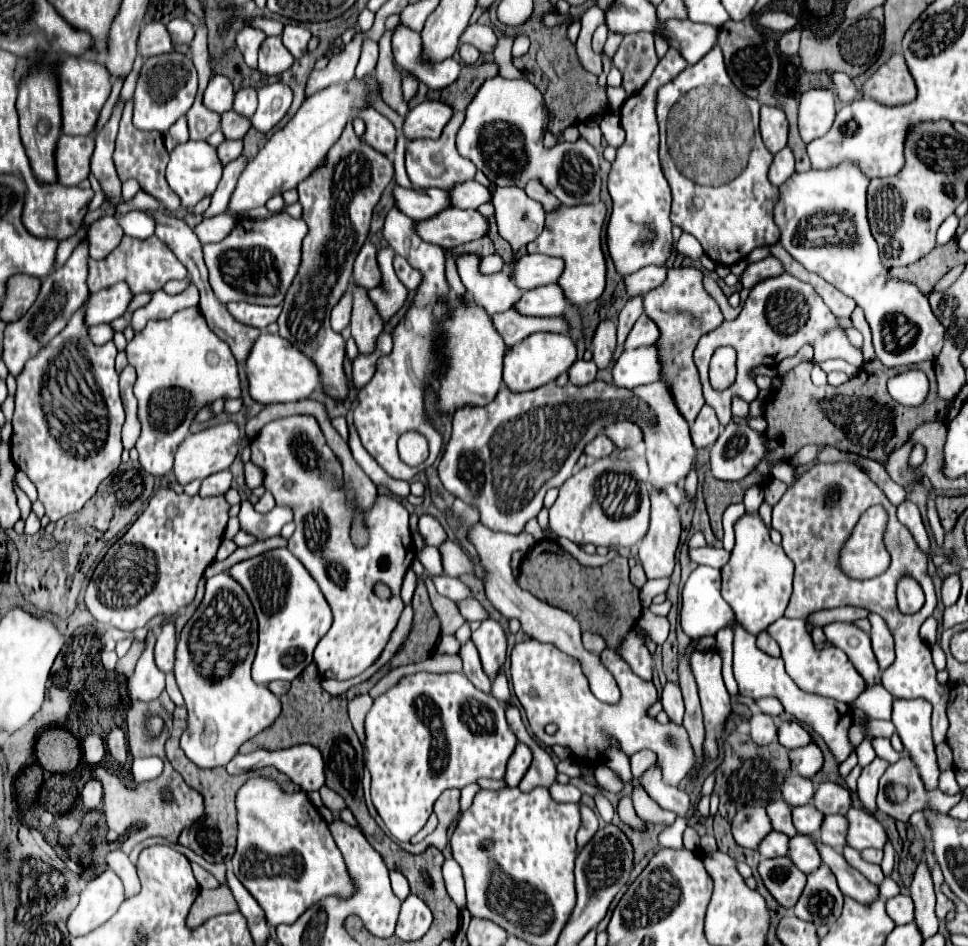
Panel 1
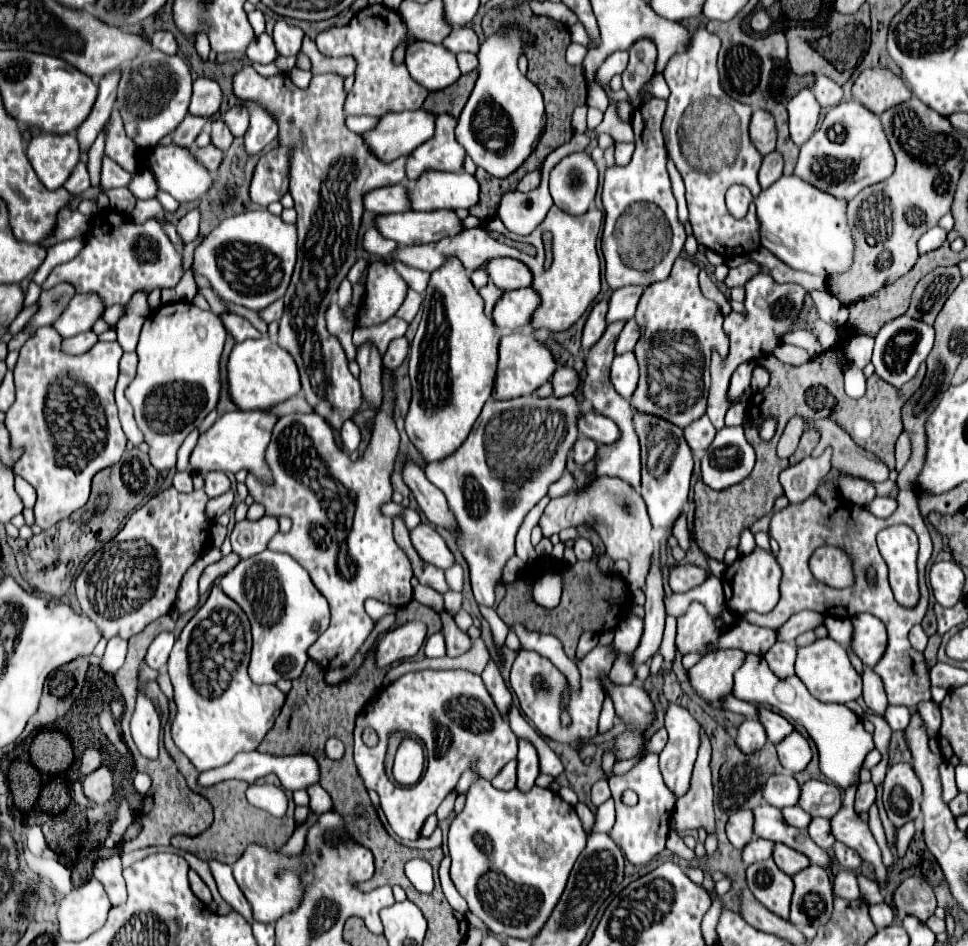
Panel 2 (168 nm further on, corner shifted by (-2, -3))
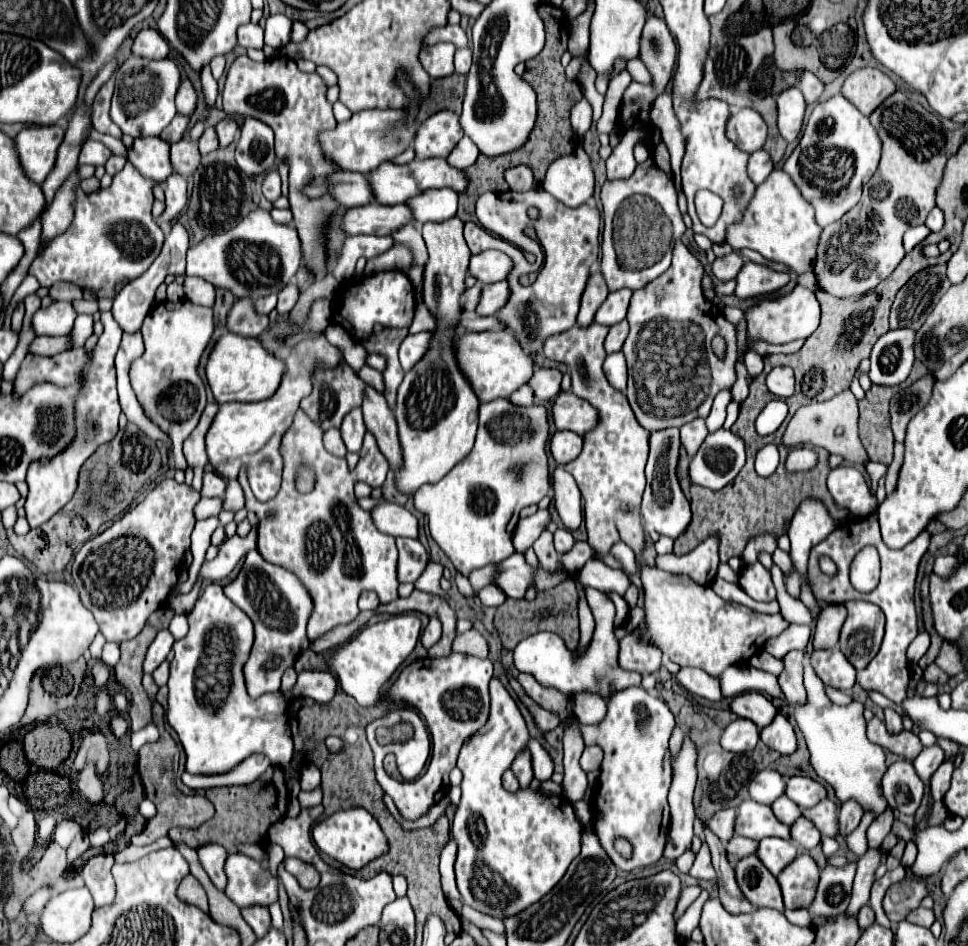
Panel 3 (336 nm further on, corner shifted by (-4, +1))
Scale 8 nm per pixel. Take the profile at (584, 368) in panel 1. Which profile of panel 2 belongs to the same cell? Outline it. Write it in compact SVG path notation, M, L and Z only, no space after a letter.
M558 368L554 378L552 378L552 384L554 384L554 396L568 396L568 394L574 394L580 386L580 374L574 370L574 368Z

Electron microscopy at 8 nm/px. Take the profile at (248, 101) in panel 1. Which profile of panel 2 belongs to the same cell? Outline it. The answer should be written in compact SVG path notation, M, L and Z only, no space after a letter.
M234 106L230 108L226 114L224 114L224 122L228 124L230 132L234 136L244 136L246 130L248 130L248 108L244 106Z

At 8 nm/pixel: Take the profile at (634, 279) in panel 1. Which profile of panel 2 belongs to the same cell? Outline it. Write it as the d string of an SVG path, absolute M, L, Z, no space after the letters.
M632 284L632 286L624 286L614 290L612 298L610 298L610 308L608 308L608 322L616 322L616 320L630 320L636 312L636 306L642 298L644 286Z

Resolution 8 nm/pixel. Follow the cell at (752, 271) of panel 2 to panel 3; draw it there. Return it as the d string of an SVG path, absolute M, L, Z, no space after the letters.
M736 252L720 256L712 262L712 274L722 282L734 280L734 274L738 274L740 268L742 268L742 258Z

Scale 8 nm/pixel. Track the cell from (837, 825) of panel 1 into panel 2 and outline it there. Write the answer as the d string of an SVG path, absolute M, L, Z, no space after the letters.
M814 818L814 820L810 822L810 826L808 826L808 832L810 832L812 840L814 840L820 848L832 850L836 838L834 838L832 832L830 832L830 820L828 820L828 818Z

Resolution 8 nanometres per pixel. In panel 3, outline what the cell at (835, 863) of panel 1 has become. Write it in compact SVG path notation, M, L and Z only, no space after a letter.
M746 800L736 808L734 834L746 836L750 840L760 842L766 836L778 836L790 840L790 826L778 822L770 810L770 806L762 806L758 802Z

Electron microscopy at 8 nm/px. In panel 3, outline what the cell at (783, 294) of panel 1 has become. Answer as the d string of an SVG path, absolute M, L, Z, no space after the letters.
M744 260L734 280L736 280L734 296L750 298L750 296L760 296L760 294L780 290L784 284L788 284L790 278L786 272L778 272L778 270L772 270L770 266Z

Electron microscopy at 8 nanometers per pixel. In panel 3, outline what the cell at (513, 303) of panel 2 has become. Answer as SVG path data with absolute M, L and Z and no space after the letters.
M506 282L484 284L482 292L480 292L480 302L476 306L476 314L478 316L492 316L494 310L498 310L498 306L502 306L506 302L506 294L510 294Z

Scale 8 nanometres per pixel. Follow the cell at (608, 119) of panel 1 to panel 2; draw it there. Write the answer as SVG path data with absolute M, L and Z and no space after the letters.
M616 142L614 144L614 156L616 156L616 164L628 164L634 152L634 144L626 144L626 142Z

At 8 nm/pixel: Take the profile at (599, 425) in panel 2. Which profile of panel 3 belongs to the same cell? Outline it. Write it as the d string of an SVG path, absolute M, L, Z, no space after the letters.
M560 392L552 404L552 420L558 430L584 434L594 422L598 422L598 412L572 392Z

